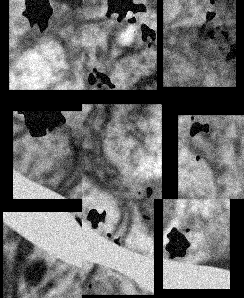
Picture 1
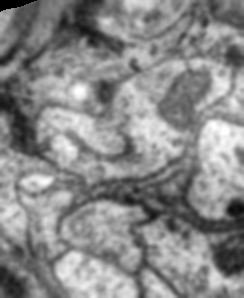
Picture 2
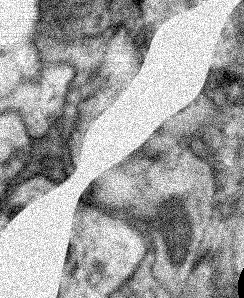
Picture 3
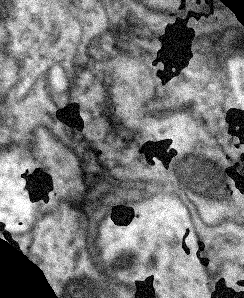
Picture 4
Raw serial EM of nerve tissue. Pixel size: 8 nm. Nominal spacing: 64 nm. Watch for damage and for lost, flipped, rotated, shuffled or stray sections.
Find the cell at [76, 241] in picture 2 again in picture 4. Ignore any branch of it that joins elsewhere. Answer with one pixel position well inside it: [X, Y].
[62, 179]

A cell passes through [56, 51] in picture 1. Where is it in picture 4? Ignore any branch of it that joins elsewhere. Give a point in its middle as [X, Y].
[16, 174]

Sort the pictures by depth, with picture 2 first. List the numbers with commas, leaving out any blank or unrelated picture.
2, 3, 1, 4

